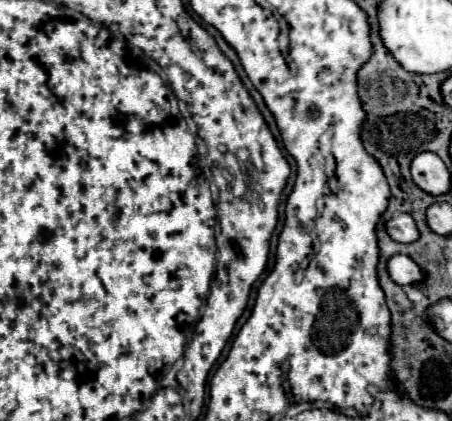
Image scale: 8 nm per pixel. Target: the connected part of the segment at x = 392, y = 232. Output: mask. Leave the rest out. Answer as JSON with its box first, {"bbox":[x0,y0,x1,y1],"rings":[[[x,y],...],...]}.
{"bbox":[386,213,420,243],"rings":[[[402,213],[398,217],[392,217],[386,223],[386,231],[388,231],[388,235],[394,241],[400,241],[400,243],[414,243],[420,237],[418,227],[416,227],[416,221],[408,213]]]}

